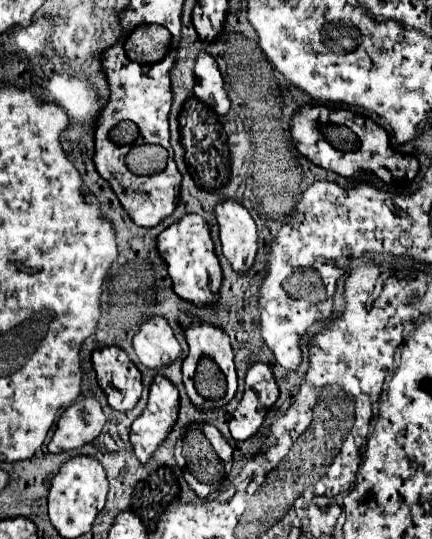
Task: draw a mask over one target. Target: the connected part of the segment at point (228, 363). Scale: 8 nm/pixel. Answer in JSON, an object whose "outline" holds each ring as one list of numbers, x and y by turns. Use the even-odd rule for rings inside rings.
{"outline":[[192,324,192,326,186,330,186,342,188,342,188,346,190,346,190,352,188,352,188,356,186,356,184,364,182,364,182,374,184,374,182,380,184,380,186,392,188,392,188,396,190,396,190,402,194,404,196,410,202,410,202,412,214,412,214,410,220,410,220,408,228,406,230,400,232,400,234,394,236,394,234,352,232,352,232,348,230,348,230,340,228,340,228,336,226,336,222,330,218,330,216,326,210,326,210,324],[202,358,212,360,212,362,220,368,220,372,226,376,226,382,228,382,228,390,226,390,224,398,220,398,220,400,216,400,216,402,208,402,208,400,198,398,198,392,196,392,196,388,194,388,194,380,192,380,192,378,194,378,194,372,196,372,196,368,198,368,198,362,200,362]]}

